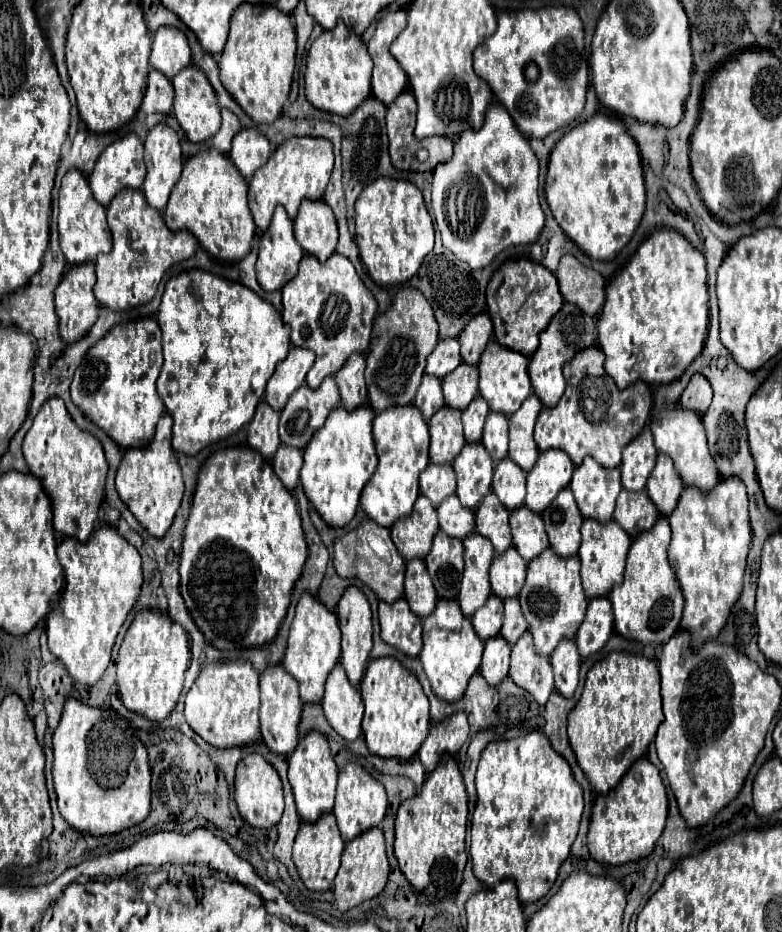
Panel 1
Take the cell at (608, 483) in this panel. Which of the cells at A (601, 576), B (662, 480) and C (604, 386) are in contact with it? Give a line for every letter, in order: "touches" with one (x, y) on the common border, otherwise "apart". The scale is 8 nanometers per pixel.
A: touches (597, 520)
B: apart
C: touches (597, 461)

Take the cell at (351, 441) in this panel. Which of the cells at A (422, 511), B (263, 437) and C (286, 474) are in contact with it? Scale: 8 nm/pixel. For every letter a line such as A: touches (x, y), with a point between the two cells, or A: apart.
A: apart
B: apart
C: touches (300, 467)

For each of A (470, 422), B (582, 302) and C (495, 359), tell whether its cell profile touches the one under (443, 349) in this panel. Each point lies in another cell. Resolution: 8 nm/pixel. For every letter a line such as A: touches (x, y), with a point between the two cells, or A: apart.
A: apart
B: apart
C: apart

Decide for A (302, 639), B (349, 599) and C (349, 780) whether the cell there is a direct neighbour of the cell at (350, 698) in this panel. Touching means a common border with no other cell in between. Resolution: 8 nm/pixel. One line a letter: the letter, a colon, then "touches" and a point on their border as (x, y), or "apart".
A: touches (325, 682)
B: touches (346, 676)
C: apart

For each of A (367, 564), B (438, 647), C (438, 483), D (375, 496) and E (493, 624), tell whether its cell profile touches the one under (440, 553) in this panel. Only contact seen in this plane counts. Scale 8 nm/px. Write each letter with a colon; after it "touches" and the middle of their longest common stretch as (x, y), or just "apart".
A: apart
B: touches (447, 598)
C: apart
D: apart
E: apart

